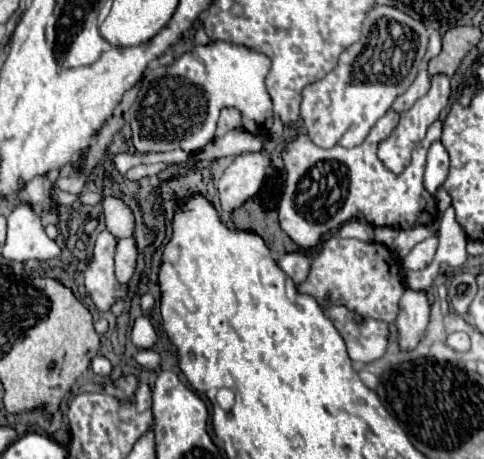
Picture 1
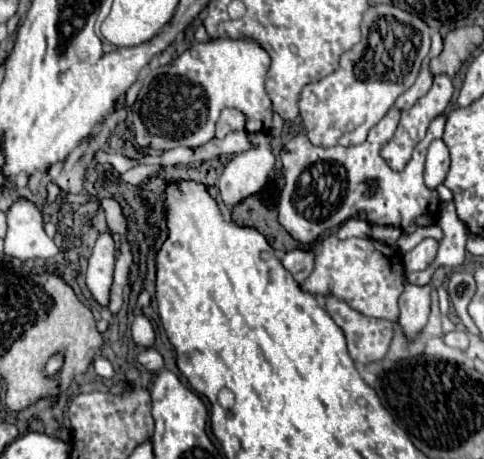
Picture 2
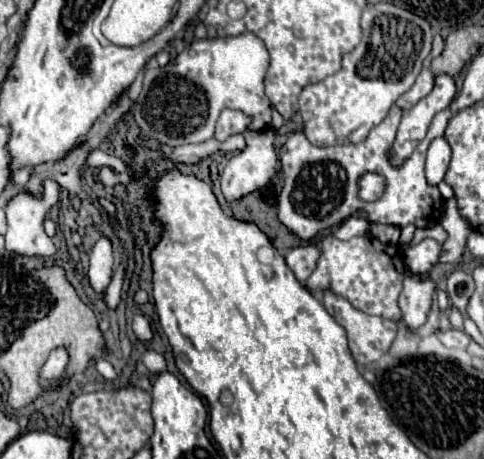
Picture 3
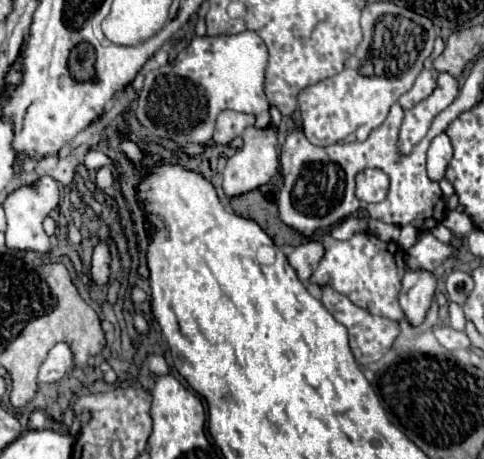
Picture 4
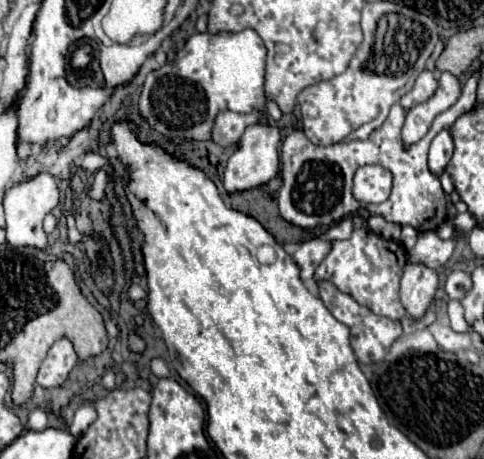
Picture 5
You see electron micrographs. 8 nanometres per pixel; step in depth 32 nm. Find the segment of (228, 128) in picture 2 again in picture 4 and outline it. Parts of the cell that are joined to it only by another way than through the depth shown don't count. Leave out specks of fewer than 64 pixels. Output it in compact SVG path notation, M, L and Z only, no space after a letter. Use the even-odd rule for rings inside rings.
M224 110L218 116L216 130L214 130L214 142L216 144L228 144L232 138L242 136L242 132L254 124L254 116L234 112L234 110Z

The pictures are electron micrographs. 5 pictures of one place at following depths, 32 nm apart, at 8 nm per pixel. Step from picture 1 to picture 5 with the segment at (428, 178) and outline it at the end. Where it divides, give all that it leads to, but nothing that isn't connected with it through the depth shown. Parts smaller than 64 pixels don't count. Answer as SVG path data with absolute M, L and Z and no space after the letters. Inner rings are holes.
M448 130L440 132L432 144L430 144L430 152L428 152L428 168L434 176L442 176L448 160L452 158L452 136Z

